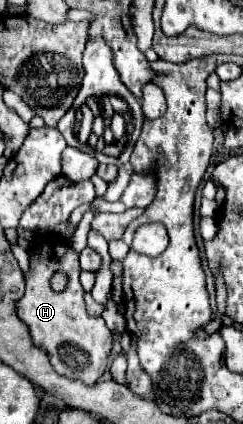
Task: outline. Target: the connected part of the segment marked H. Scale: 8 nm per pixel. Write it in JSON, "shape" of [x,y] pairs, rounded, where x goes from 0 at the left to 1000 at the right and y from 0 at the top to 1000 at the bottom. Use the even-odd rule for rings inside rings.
{"shape":[[[243,557],[210,561],[185,585],[152,585],[144,604],[128,604],[128,632],[103,651],[103,698],[70,712],[70,741],[119,769],[152,821],[193,830],[226,877],[292,896],[342,896],[342,906],[374,910],[440,873],[465,792],[424,750],[358,745],[342,712],[350,684],[325,670],[325,642],[333,632],[317,599],[284,585],[284,575]],[[226,642],[259,642],[276,651],[276,679],[259,689],[226,689],[210,679],[210,656]]]}

